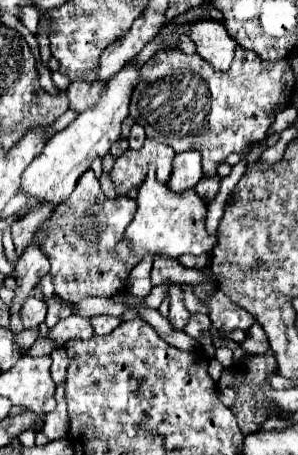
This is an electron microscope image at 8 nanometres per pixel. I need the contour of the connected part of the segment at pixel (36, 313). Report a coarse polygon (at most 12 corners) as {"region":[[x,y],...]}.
{"region":[[25,299],[21,307],[23,325],[39,327],[47,313],[45,301]]}

